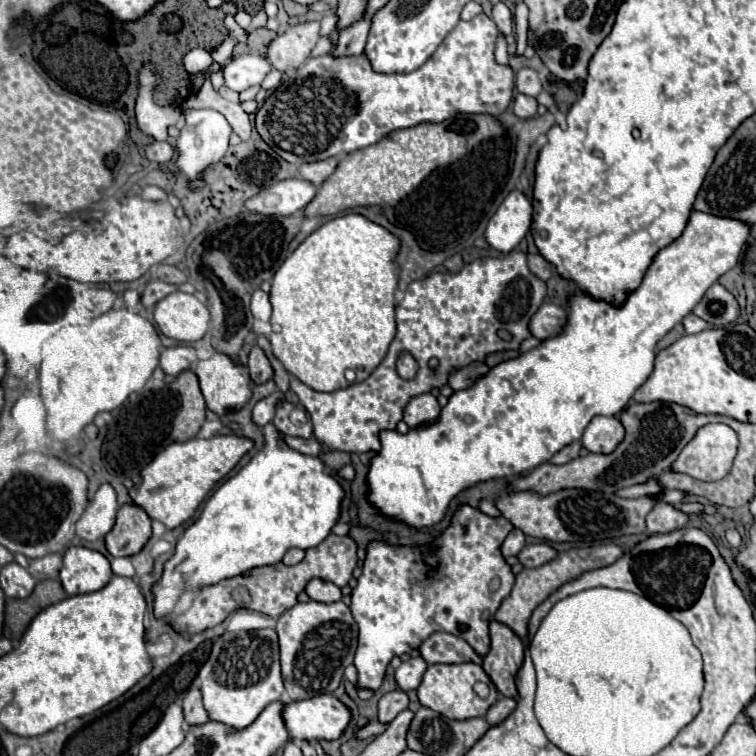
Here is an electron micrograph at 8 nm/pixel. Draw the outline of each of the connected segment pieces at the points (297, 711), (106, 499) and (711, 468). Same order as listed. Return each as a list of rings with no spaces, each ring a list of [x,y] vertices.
[[[331,693],[283,705],[283,721],[293,739],[337,739],[349,725],[349,709]]]
[[[101,485],[89,501],[85,513],[77,521],[77,535],[83,541],[97,541],[105,537],[111,527],[115,525],[115,515],[117,515],[117,495],[111,485]]]
[[[725,423],[703,425],[695,433],[695,437],[685,445],[685,449],[679,453],[677,461],[673,461],[673,471],[687,473],[699,481],[719,481],[729,473],[733,459],[737,455],[737,445],[739,445],[737,433],[729,425],[725,425]]]

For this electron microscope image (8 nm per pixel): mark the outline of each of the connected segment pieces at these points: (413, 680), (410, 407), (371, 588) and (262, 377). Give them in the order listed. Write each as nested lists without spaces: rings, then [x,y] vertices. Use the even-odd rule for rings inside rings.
[[[411,657],[409,661],[401,663],[401,667],[395,671],[395,679],[403,691],[417,689],[423,679],[425,669],[427,669],[427,663],[423,657]]]
[[[423,393],[413,397],[407,405],[405,405],[405,413],[403,413],[403,421],[409,427],[417,427],[421,423],[433,423],[439,417],[439,403],[431,393]]]
[[[463,505],[445,533],[427,547],[391,547],[383,541],[375,541],[367,549],[363,573],[357,587],[351,593],[351,613],[359,625],[359,645],[355,651],[357,683],[355,689],[377,691],[383,683],[383,675],[393,657],[411,653],[433,631],[447,631],[465,639],[473,651],[481,657],[489,651],[489,621],[499,609],[501,601],[513,587],[513,573],[505,563],[499,545],[507,537],[513,525],[505,517],[487,517],[479,509]]]
[[[253,347],[251,349],[251,353],[249,353],[249,363],[247,363],[247,369],[249,369],[249,373],[251,373],[251,379],[253,379],[253,383],[265,383],[265,381],[269,381],[271,377],[273,377],[273,369],[271,369],[271,363],[269,363],[269,359],[265,357],[265,353],[263,353],[263,349],[261,347]]]

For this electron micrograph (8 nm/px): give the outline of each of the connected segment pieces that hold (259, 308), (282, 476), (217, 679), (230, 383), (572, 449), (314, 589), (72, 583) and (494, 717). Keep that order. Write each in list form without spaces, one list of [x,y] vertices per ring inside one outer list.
[[[255,289],[253,291],[253,297],[251,297],[251,313],[253,313],[253,317],[257,317],[261,321],[269,321],[269,317],[271,317],[271,301],[269,301],[269,295],[263,293],[261,289]]]
[[[273,423],[263,427],[265,447],[233,477],[229,477],[205,503],[201,517],[189,525],[175,545],[175,553],[165,561],[161,579],[153,585],[153,615],[155,619],[165,619],[177,599],[185,591],[195,591],[207,585],[215,585],[223,579],[243,575],[249,569],[275,565],[291,547],[309,549],[319,545],[339,519],[339,503],[343,499],[341,485],[327,473],[323,473],[323,461],[319,457],[309,457],[293,451],[283,441],[281,433]]]
[[[275,629],[225,631],[215,643],[209,659],[199,669],[203,703],[209,719],[243,729],[273,701],[283,697],[283,679],[279,669],[279,643]]]
[[[215,353],[207,361],[199,361],[193,373],[201,379],[201,391],[205,393],[207,409],[217,415],[225,415],[227,409],[239,409],[251,399],[249,375],[243,365],[233,363],[227,355]]]
[[[573,441],[573,443],[569,443],[569,445],[565,445],[561,451],[557,451],[555,455],[553,455],[553,463],[567,463],[567,461],[571,461],[571,459],[575,459],[577,455],[579,455],[579,449],[581,449],[581,443],[579,441]]]
[[[311,579],[309,585],[305,585],[305,593],[313,601],[321,601],[321,603],[333,603],[333,601],[341,599],[341,589],[323,579]]]
[[[69,547],[63,557],[61,583],[67,595],[99,591],[113,577],[109,559],[87,547]]]
[[[499,697],[499,701],[487,711],[485,715],[485,721],[489,721],[489,725],[499,725],[501,721],[505,721],[505,717],[509,717],[509,713],[513,713],[515,709],[515,699],[509,699],[509,697]]]

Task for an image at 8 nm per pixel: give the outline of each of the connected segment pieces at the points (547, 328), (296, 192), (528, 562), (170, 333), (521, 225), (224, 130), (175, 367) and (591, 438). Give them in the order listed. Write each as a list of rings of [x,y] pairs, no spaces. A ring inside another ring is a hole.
[[[543,303],[529,321],[529,333],[537,339],[547,339],[547,337],[557,335],[563,323],[565,323],[563,307],[555,303]]]
[[[285,179],[263,189],[255,197],[249,197],[245,201],[245,209],[249,209],[251,213],[267,215],[267,217],[271,215],[289,217],[305,209],[313,197],[315,197],[315,187],[309,181]]]
[[[533,543],[533,545],[525,545],[517,555],[517,559],[523,567],[539,567],[551,561],[555,555],[557,555],[555,549],[549,547],[547,543]]]
[[[175,291],[163,297],[153,311],[153,319],[165,337],[177,341],[199,341],[209,329],[209,309],[195,297]]]
[[[515,189],[507,195],[507,199],[489,219],[483,237],[489,247],[501,253],[509,253],[521,243],[521,239],[531,229],[531,219],[533,219],[531,203],[521,191]]]
[[[195,109],[195,111],[187,111],[187,125],[181,129],[179,137],[177,137],[177,145],[175,145],[175,151],[177,151],[177,169],[179,173],[187,179],[189,187],[191,189],[203,189],[205,187],[205,181],[201,179],[201,173],[219,163],[227,151],[227,145],[229,145],[229,135],[231,135],[231,127],[227,123],[227,119],[213,111],[213,109]]]
[[[177,345],[177,347],[163,349],[159,367],[161,367],[167,375],[177,377],[177,375],[183,373],[185,369],[191,369],[195,363],[197,363],[195,349],[193,349],[191,345]]]
[[[597,415],[583,433],[583,447],[591,453],[611,453],[623,439],[625,429],[619,419]]]

